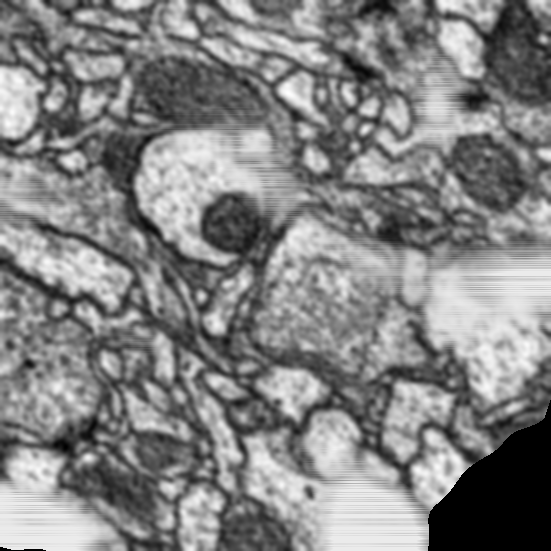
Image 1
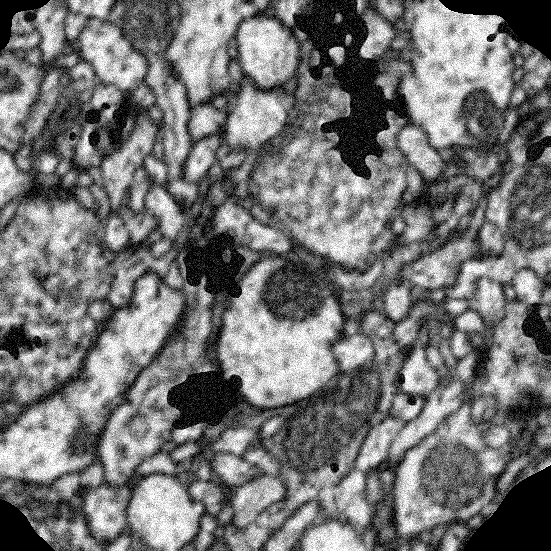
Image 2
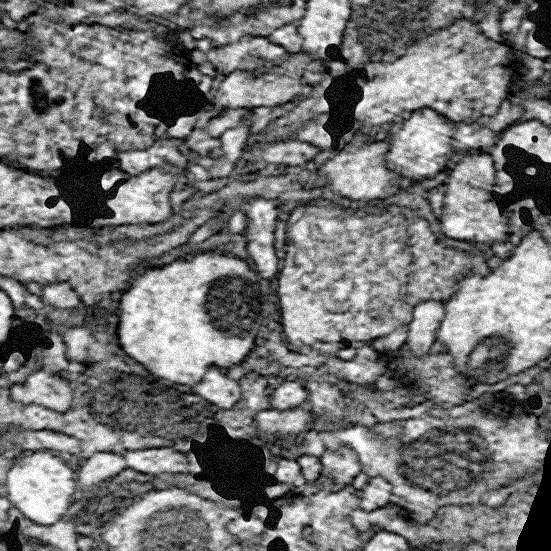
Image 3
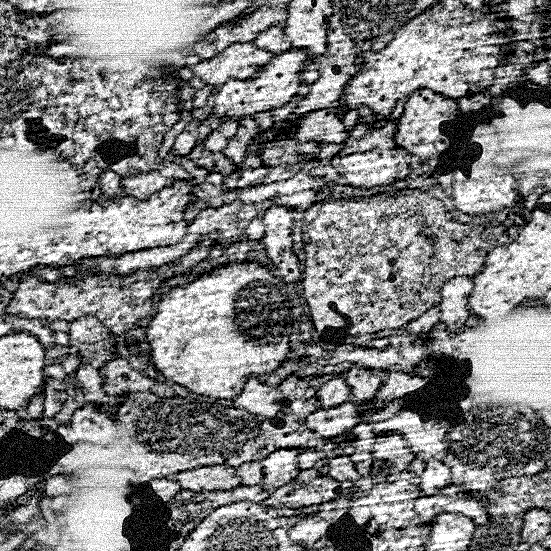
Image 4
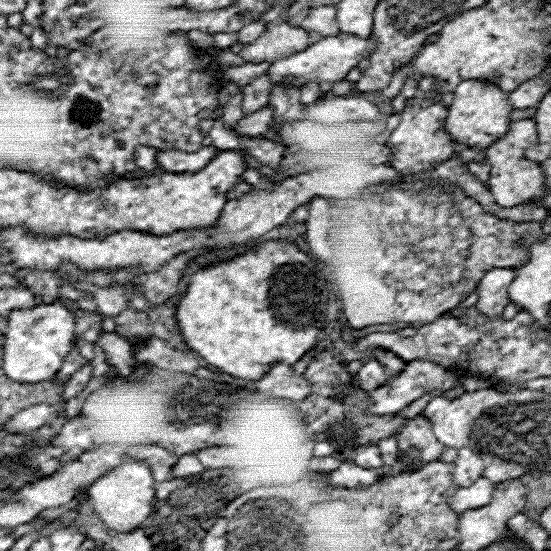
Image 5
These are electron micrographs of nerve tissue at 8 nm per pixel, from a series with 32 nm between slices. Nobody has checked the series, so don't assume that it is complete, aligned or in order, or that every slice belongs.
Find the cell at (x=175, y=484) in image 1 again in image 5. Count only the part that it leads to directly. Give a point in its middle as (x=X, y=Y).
(x=323, y=19)

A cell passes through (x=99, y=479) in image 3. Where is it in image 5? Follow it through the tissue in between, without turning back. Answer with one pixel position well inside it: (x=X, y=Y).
(x=188, y=465)

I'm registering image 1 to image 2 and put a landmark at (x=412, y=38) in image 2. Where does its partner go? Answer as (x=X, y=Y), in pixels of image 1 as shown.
(x=466, y=380)

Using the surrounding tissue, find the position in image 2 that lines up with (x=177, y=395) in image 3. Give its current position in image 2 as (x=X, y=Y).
(x=335, y=390)

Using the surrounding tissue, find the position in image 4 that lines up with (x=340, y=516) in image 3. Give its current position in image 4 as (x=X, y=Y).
(x=401, y=505)

